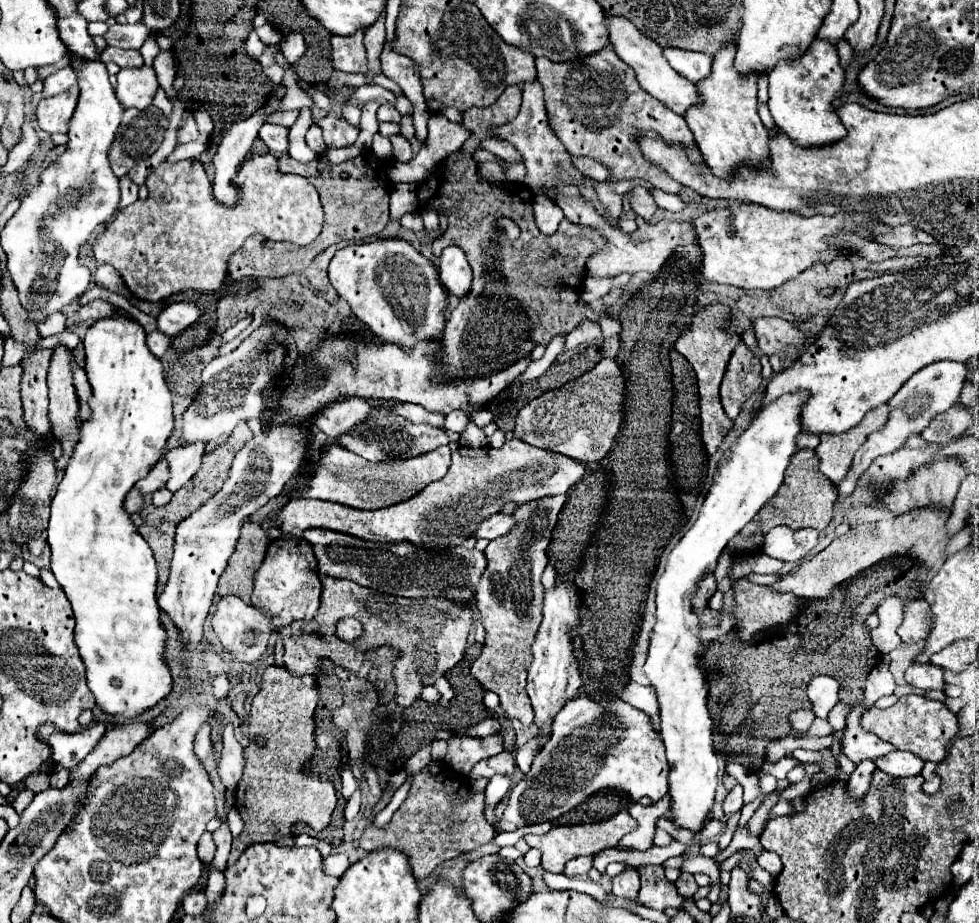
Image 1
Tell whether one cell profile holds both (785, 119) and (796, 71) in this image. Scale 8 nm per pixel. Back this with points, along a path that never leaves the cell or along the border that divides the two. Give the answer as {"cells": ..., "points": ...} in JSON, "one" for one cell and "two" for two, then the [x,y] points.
{"cells":"one","points":[[791,95]]}

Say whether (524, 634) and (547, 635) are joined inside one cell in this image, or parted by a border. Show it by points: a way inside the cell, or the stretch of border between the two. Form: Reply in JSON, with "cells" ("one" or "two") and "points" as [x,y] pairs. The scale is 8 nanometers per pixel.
{"cells":"two","points":[[533,714],[533,707],[526,687],[528,669],[533,661],[531,648],[534,644],[536,633],[543,621],[545,589]]}

